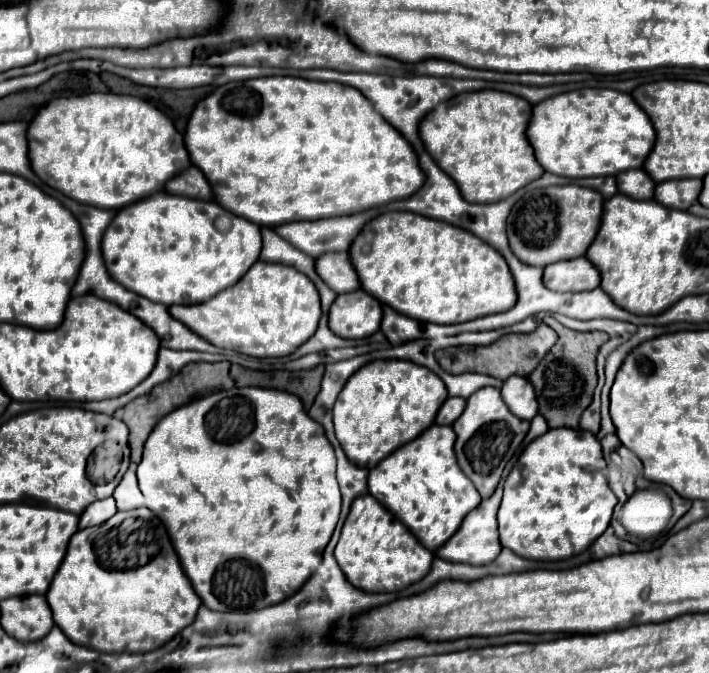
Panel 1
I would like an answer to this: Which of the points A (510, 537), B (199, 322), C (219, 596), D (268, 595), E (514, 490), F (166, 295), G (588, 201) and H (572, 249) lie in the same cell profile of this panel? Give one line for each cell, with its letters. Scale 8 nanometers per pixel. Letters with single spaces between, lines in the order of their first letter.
A E
B
C D
F
G H

